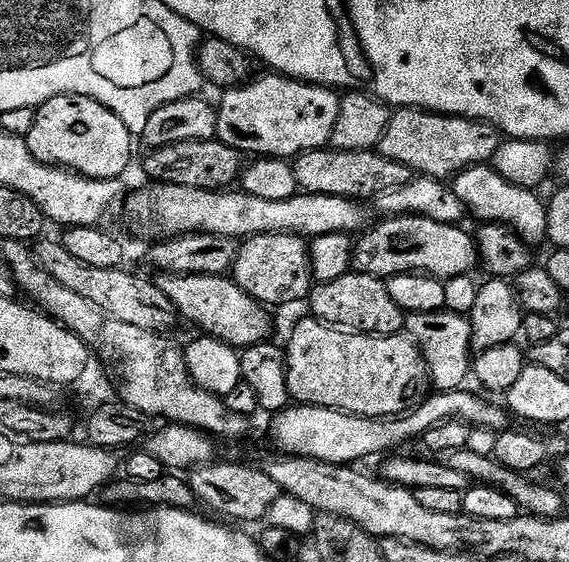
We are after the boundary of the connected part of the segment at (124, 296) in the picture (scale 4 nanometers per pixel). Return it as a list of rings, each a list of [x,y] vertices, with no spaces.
[[[40,241],[33,250],[39,266],[45,268],[45,272],[49,272],[49,276],[53,276],[53,280],[57,280],[65,288],[69,288],[70,291],[80,294],[85,300],[89,300],[89,304],[97,304],[97,308],[101,308],[107,317],[116,318],[125,324],[134,324],[136,328],[145,328],[156,332],[171,332],[167,330],[174,328],[175,321],[180,321],[179,311],[160,292],[154,281],[146,282],[145,279],[130,274],[127,268],[118,270],[89,268],[85,264],[81,264],[81,260],[69,256],[69,252],[63,246],[62,241],[42,242]]]

